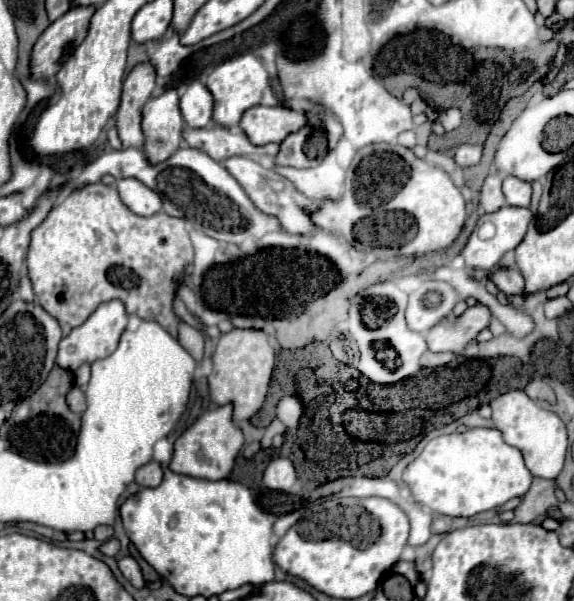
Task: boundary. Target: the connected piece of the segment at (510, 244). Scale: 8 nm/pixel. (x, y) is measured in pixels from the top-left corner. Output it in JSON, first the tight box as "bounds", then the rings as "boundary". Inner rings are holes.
{"bounds":[463,208,531,270],"boundary":[[[501,208],[495,214],[487,214],[477,222],[477,228],[473,230],[463,256],[465,264],[471,270],[493,270],[501,256],[509,250],[513,250],[519,240],[523,240],[529,220],[531,220],[529,208]],[[481,222],[489,222],[493,226],[493,234],[483,234]]]}

